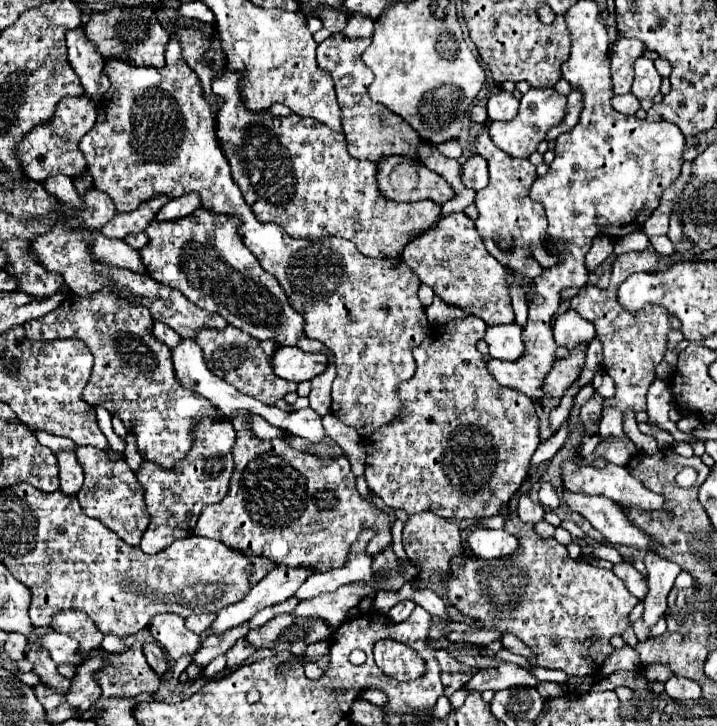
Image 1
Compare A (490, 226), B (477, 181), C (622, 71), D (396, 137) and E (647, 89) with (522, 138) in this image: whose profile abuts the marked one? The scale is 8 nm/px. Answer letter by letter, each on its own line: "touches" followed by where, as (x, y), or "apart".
A: touches (500, 148)
B: apart
C: apart
D: apart
E: apart

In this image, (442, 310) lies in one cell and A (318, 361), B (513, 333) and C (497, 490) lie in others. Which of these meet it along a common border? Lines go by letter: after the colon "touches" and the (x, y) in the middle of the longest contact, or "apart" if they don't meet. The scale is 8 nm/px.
A: apart
B: apart
C: touches (452, 319)

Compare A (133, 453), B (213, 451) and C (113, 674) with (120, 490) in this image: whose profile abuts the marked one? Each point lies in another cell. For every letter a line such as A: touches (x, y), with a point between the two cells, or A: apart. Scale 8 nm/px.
A: touches (128, 465)
B: touches (145, 505)
C: apart

